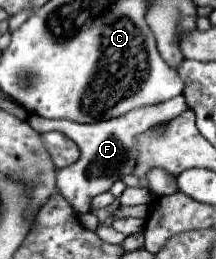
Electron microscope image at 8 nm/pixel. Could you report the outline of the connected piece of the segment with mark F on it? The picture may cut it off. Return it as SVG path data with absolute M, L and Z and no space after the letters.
M181 94L170 100L153 106L141 106L137 110L131 110L129 114L103 120L103 122L93 122L93 124L79 124L79 122L69 122L69 120L45 120L41 116L31 114L27 122L39 132L45 134L49 130L59 130L65 136L69 136L79 148L81 148L81 158L63 170L57 172L57 188L61 196L73 206L77 214L89 212L89 202L101 192L107 192L113 182L117 182L121 176L131 174L135 166L135 138L145 132L153 124L166 122L179 116L188 106L185 97Z

